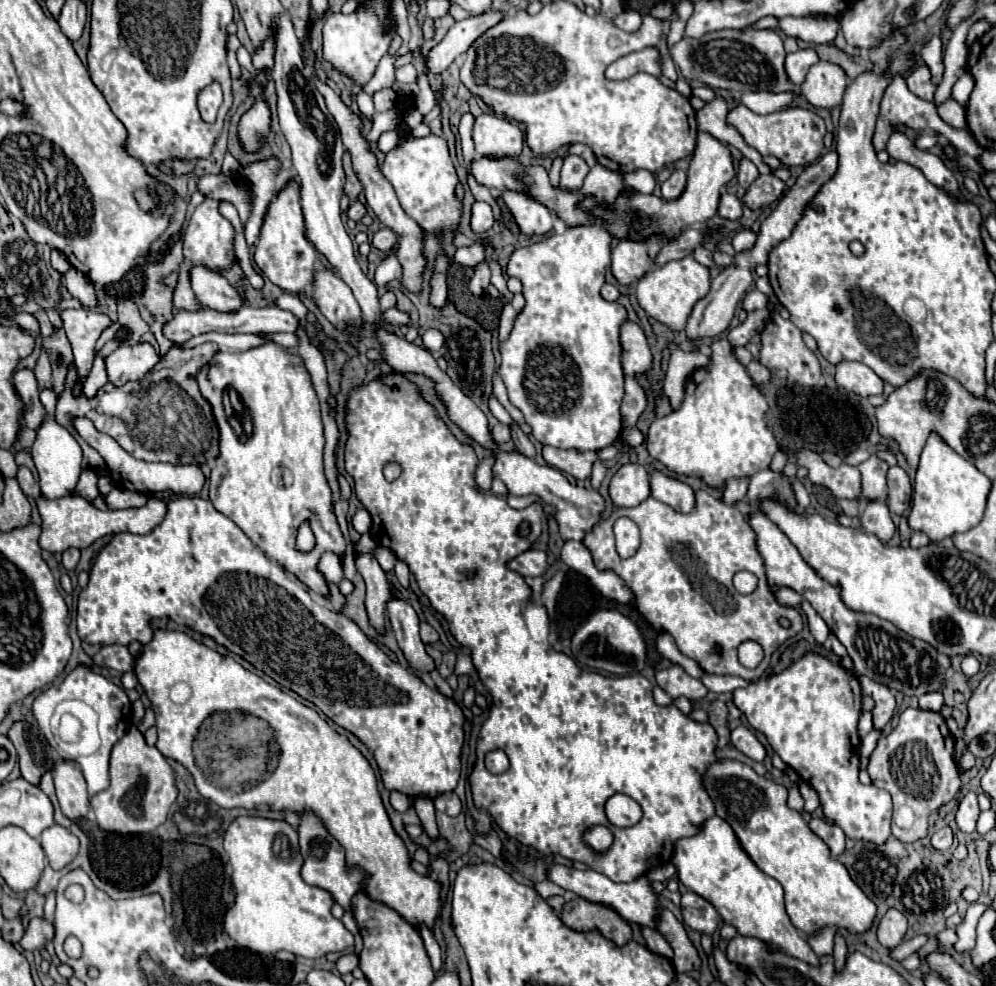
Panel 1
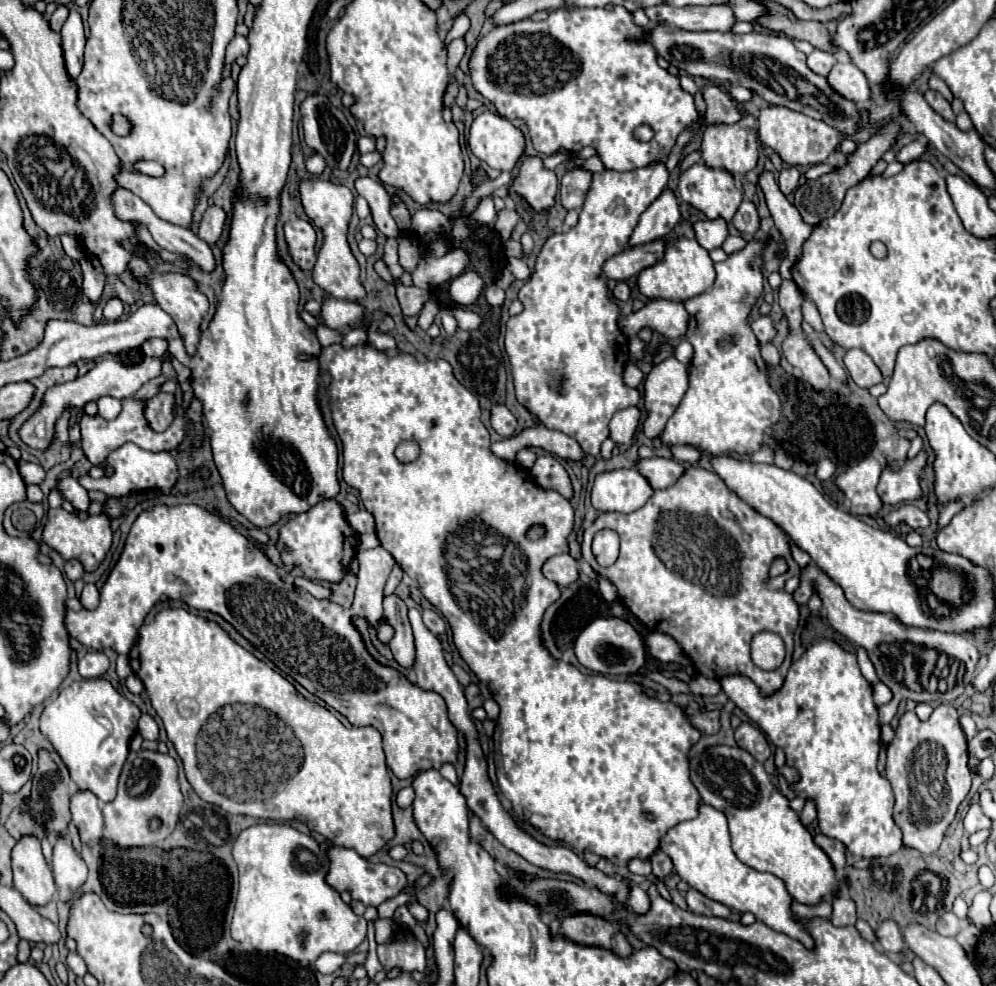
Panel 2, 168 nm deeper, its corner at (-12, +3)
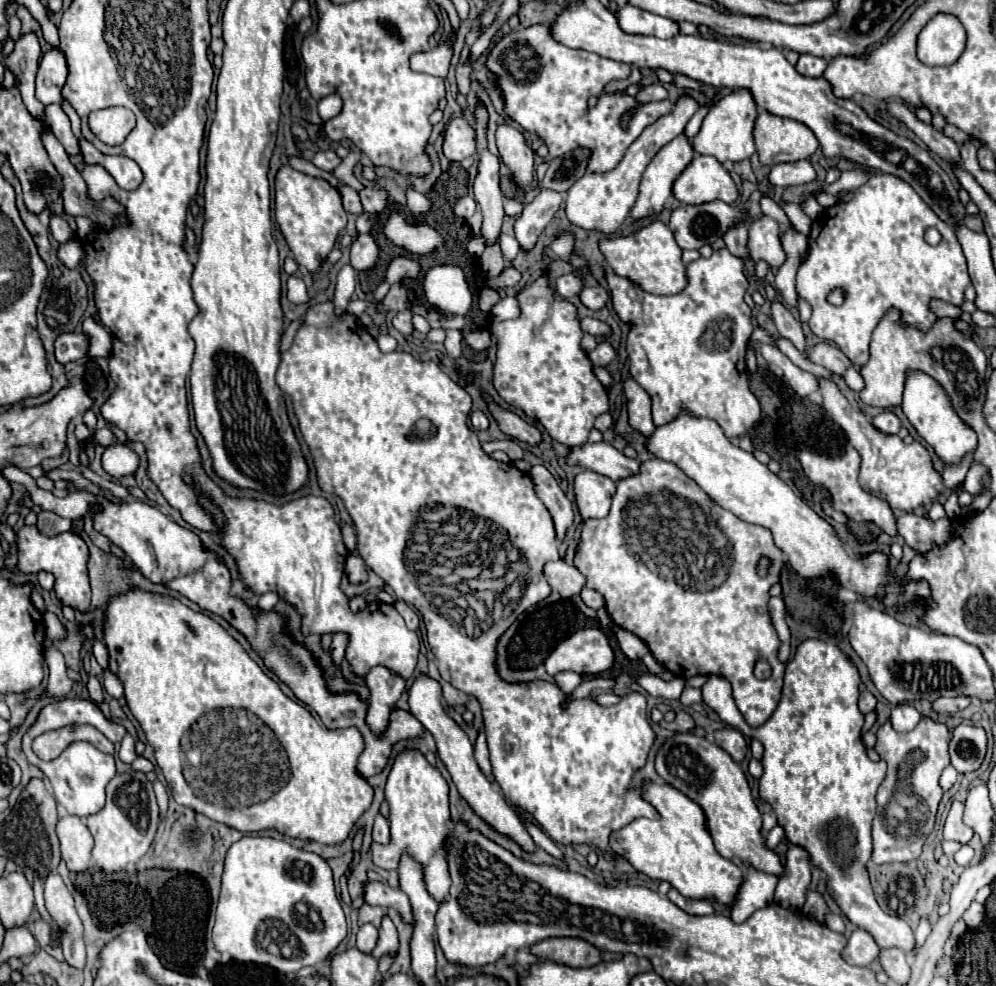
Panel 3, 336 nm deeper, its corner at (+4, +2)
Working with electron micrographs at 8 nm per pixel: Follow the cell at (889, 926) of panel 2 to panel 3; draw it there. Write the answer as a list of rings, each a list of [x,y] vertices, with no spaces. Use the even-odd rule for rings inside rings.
[[[854,929],[848,939],[848,945],[842,951],[842,957],[850,965],[866,967],[878,957],[878,951],[880,947],[876,945],[876,941],[872,941],[870,933],[864,933],[864,929]]]

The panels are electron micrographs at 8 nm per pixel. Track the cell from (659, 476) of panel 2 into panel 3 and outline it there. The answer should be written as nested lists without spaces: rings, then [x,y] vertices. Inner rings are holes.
[[[584,443],[578,447],[570,447],[566,455],[568,465],[580,465],[584,469],[596,471],[600,475],[618,481],[620,477],[628,477],[636,473],[638,461],[628,459],[620,451],[616,451],[610,443]]]

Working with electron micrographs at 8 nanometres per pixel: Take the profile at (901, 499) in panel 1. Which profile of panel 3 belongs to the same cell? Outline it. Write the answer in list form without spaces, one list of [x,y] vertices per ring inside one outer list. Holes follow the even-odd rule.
[[[914,513],[898,517],[898,533],[916,553],[926,555],[934,547],[944,547],[952,539],[952,523],[948,519],[930,521]]]

